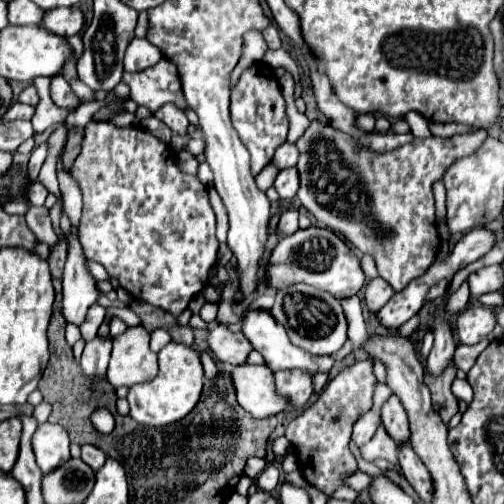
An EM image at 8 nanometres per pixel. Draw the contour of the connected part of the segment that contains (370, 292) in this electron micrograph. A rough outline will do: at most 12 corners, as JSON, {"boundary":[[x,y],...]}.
{"boundary":[[384,279],[366,283],[366,307],[376,313],[394,291]]}

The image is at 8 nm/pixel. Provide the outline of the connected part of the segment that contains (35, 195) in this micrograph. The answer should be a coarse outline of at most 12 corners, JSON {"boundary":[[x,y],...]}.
{"boundary":[[42,183],[28,187],[28,201],[44,205],[48,189]]}

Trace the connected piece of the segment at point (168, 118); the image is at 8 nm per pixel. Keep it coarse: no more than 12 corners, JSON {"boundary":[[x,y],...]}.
{"boundary":[[164,105],[156,117],[174,133],[186,135],[184,111],[176,105]]}

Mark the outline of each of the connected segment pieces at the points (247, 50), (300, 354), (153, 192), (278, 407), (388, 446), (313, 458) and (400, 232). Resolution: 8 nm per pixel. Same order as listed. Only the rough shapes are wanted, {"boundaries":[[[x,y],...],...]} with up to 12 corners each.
{"boundaries":[[[260,31],[244,35],[244,55],[232,73],[232,85],[246,65],[268,51]],[[264,309],[246,311],[242,333],[276,373],[330,371],[332,357],[290,343]],[[86,125],[80,243],[178,317],[216,265],[206,187],[140,127]],[[266,365],[232,371],[238,403],[256,419],[292,403]],[[384,427],[376,431],[360,455],[366,461],[378,457],[396,463],[398,449]],[[372,359],[342,369],[286,427],[328,497],[356,471],[348,441],[372,407]],[[312,121],[300,203],[394,291],[440,251],[432,185],[486,131],[356,153]]]}

